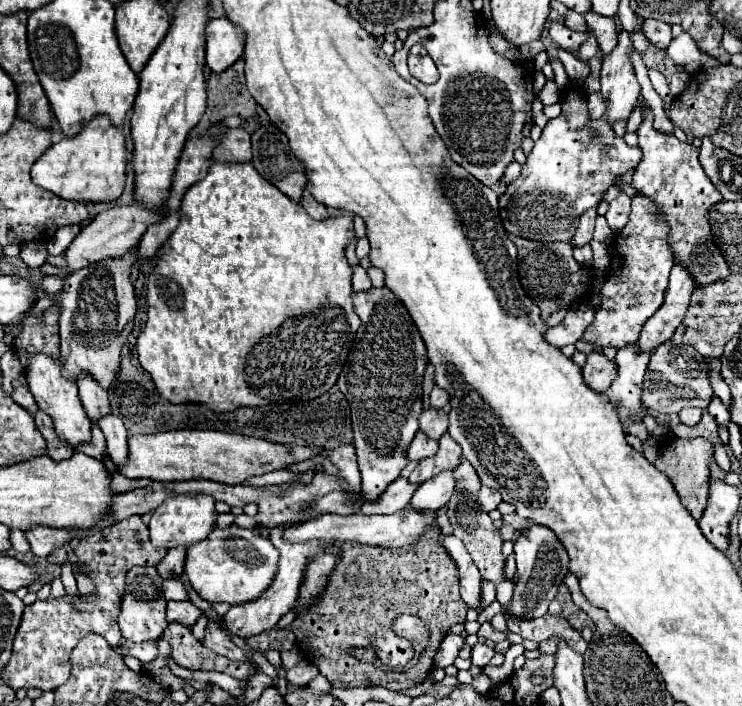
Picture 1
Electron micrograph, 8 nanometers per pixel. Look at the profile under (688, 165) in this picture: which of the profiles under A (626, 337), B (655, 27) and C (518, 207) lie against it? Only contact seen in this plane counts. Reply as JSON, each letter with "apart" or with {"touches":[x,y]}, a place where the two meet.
{"A":{"touches":[665,221]},"B":"apart","C":{"touches":[640,159]}}

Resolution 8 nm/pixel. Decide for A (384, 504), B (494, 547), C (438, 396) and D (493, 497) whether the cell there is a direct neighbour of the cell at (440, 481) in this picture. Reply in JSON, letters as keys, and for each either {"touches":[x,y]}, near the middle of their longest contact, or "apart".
{"A":{"touches":[412,495]},"B":{"touches":[454,487]},"C":"apart","D":"apart"}

